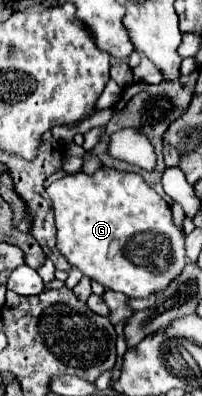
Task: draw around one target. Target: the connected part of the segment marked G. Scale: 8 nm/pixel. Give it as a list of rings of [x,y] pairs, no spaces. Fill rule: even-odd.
[[[99,168],[95,174],[75,172],[67,174],[47,188],[53,202],[55,224],[57,224],[57,248],[63,256],[79,268],[85,276],[101,282],[109,290],[127,294],[129,298],[147,298],[153,292],[161,294],[167,284],[179,276],[185,256],[185,234],[173,224],[169,204],[145,184],[145,180],[135,172],[117,172],[111,168]]]

